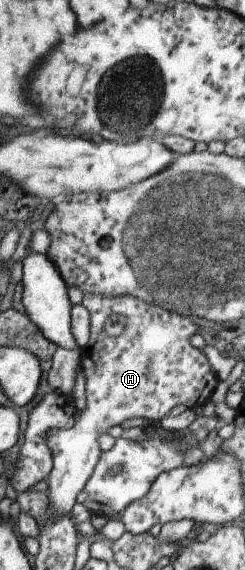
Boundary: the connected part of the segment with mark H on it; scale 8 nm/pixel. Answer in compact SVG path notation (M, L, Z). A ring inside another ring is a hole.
M83 293L82 305L90 316L89 340L84 347L78 349L78 357L85 377L86 409L80 412L76 425L70 429L50 429L46 445L52 453L53 468L44 484L50 499L50 511L54 513L71 513L76 497L84 485L88 483L98 459L100 459L100 443L98 439L110 431L110 427L134 417L159 421L170 414L176 405L184 405L195 409L205 405L219 383L218 375L202 350L192 346L190 337L196 334L194 315L182 311L166 311L162 306L148 305L138 301L136 297L104 297L94 293ZM112 315L124 317L126 329L118 337L110 337L104 331L104 323Z

